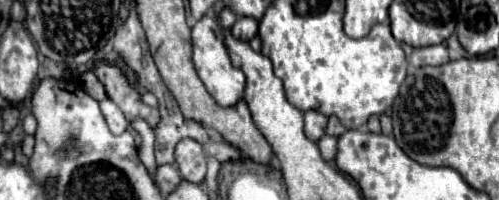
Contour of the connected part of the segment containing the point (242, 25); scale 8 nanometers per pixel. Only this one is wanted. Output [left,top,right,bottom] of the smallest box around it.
[231,17,257,41]

